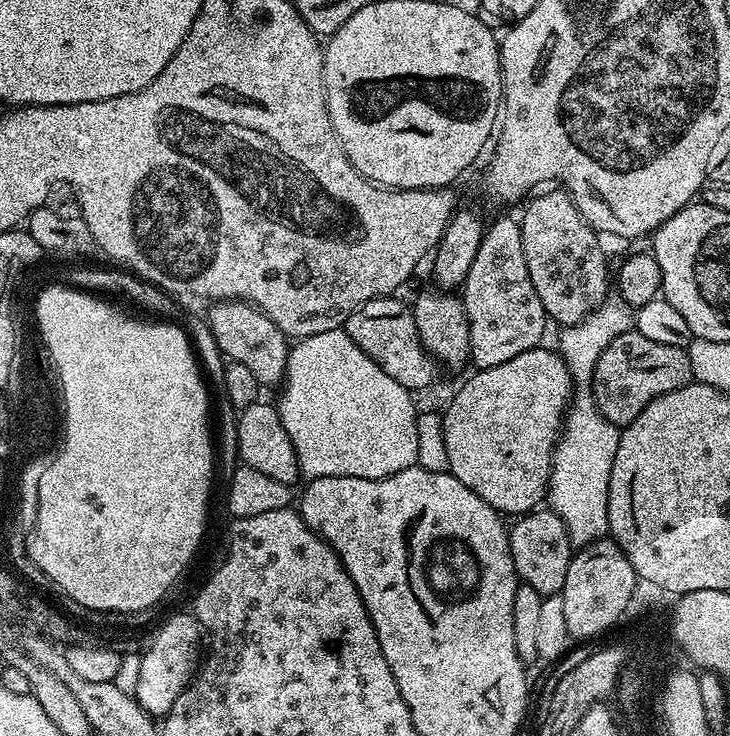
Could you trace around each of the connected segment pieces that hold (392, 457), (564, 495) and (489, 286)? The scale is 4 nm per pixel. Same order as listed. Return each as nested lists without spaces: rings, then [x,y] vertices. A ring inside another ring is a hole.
[[[340,328],[297,339],[291,345],[288,354],[288,365],[284,371],[282,381],[283,388],[284,393],[280,396],[278,411],[282,418],[282,426],[286,426],[286,434],[290,436],[290,442],[294,446],[294,454],[298,458],[301,477],[308,480],[317,480],[318,478],[326,478],[327,476],[381,480],[390,474],[398,474],[398,470],[417,467],[418,422],[416,418],[418,407],[416,408],[415,402],[412,401],[413,393],[409,389],[403,388],[398,382],[394,382],[394,378],[390,378],[390,374],[386,374],[386,370],[382,370],[382,366],[378,366],[378,362],[374,362],[374,358],[367,356]]]
[[[609,298],[600,307],[593,310],[581,324],[567,325],[561,331],[564,333],[560,336],[558,351],[564,357],[564,364],[568,367],[568,372],[572,375],[572,382],[575,388],[556,442],[555,455],[557,457],[580,456],[580,460],[572,460],[569,464],[557,463],[555,465],[554,496],[556,492],[556,504],[554,504],[554,511],[558,514],[558,518],[562,518],[562,522],[568,531],[568,536],[571,538],[573,545],[576,546],[592,544],[594,541],[609,535],[608,487],[610,486],[610,470],[614,466],[614,454],[618,454],[621,429],[615,424],[606,422],[606,418],[602,418],[602,414],[596,408],[596,403],[592,397],[592,375],[594,374],[594,366],[598,362],[602,350],[606,350],[606,346],[610,346],[610,342],[614,342],[614,338],[618,338],[618,334],[629,331],[633,327],[633,324],[633,309],[628,307],[620,298]]]
[[[500,216],[493,224],[491,221],[487,225],[482,246],[478,246],[478,254],[474,257],[474,266],[470,266],[470,274],[466,274],[464,279],[462,299],[470,330],[468,355],[477,369],[502,366],[502,362],[510,362],[510,358],[518,358],[518,354],[526,354],[526,350],[541,347],[544,327],[549,327],[550,321],[544,312],[542,298],[538,298],[534,291],[534,282],[530,282],[530,270],[526,270],[519,219]]]

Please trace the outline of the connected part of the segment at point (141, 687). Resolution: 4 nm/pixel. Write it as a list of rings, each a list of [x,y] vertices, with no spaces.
[[[188,611],[180,612],[177,616],[170,617],[169,620],[157,630],[156,637],[152,640],[152,648],[148,646],[143,649],[140,657],[140,669],[138,670],[137,690],[134,695],[137,703],[153,718],[163,718],[167,716],[170,706],[174,706],[178,694],[182,694],[182,690],[187,688],[188,683],[191,682],[194,673],[197,671],[198,661],[201,659],[201,656],[202,629],[195,615],[193,615],[191,611]]]

